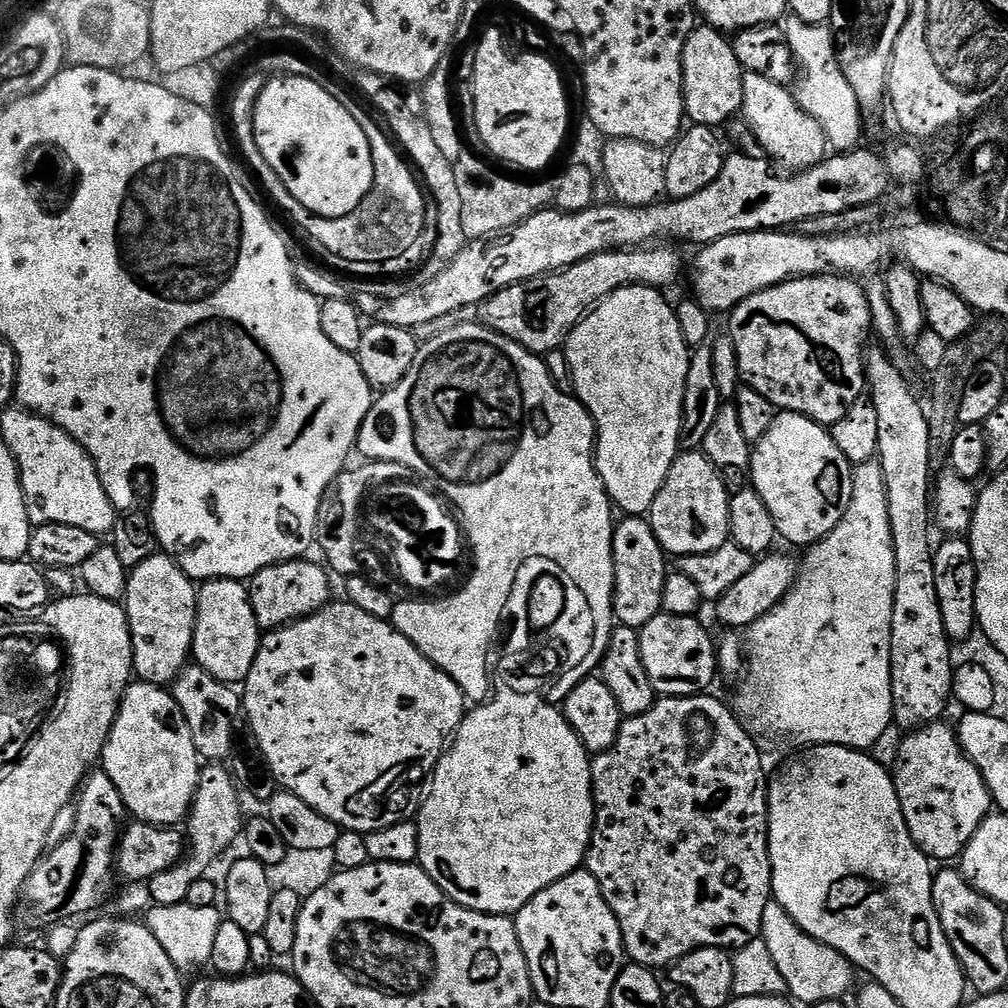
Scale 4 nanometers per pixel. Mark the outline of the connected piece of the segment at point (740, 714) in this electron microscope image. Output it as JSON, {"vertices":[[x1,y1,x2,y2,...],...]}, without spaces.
{"vertices":[[875,458,875,459,872,459,872,460,868,460,868,461,866,461,866,463,864,463,864,464,857,464,857,465,855,465,855,467,853,467,853,469,852,469,852,477,853,477,853,478,854,478,854,494,853,494,853,495,852,495,852,497,851,497,851,498,850,498,850,507,848,507,848,508,847,508,847,510,846,510,846,514,842,514,842,522,838,522,838,526,834,526,834,530,830,530,830,534,826,534,826,538,822,538,822,539,821,539,821,540,820,540,820,541,819,541,819,542,818,542,818,543,817,543,817,544,813,544,813,545,811,545,811,547,809,547,809,548,808,548,808,549,807,549,807,551,805,551,805,552,808,552,808,553,806,553,806,554,805,554,805,556,804,556,804,564,803,564,803,560,802,560,802,567,801,567,801,568,800,568,800,569,799,569,799,571,797,571,797,573,796,573,796,580,795,580,795,582,793,582,793,583,792,583,792,588,791,588,791,589,790,589,790,590,789,590,789,592,788,592,788,593,787,593,787,594,786,594,786,595,785,595,785,596,784,596,784,597,783,597,783,598,782,598,782,602,778,602,778,606,774,606,774,610,770,610,770,614,766,614,766,615,765,615,765,616,763,616,763,617,762,617,762,618,758,618,758,622,754,622,754,623,753,623,753,624,752,624,752,625,751,625,751,626,750,626,750,627,748,627,748,629,747,629,747,630,746,630,746,660,747,660,747,664,746,664,746,675,745,675,745,676,744,676,744,677,743,677,743,679,744,679,744,678,745,678,745,680,744,680,744,685,742,685,742,686,741,686,741,688,740,688,740,693,738,693,738,694,737,694,737,696,736,696,736,697,734,697,734,698,733,698,733,700,730,700,730,707,731,707,731,709,732,709,732,711,733,711,733,712,735,712,735,713,736,713,736,718,737,718,737,720,739,720,739,721,741,721,741,722,742,722,742,723,743,723,743,725,744,725,744,728,745,728,745,730,747,730,747,732,751,732,751,733,752,733,752,735,753,735,753,737,756,737,756,738,761,738,761,737,760,737,760,736,785,736,785,738,786,738,786,739,788,739,788,740,797,740,797,742,798,742,798,743,800,743,800,746,811,746,811,745,814,745,814,744,833,744,833,745,834,745,834,746,846,746,846,747,847,747,847,748,859,748,859,749,861,749,861,750,872,750,872,747,874,747,874,746,875,746,875,744,876,744,876,743,878,743,878,742,879,742,879,740,880,740,880,739,882,739,882,738,883,738,883,736,884,736,884,735,886,735,886,734,887,734,887,732,888,732,888,727,889,727,889,728,890,728,890,729,891,729,891,728,892,728,892,727,893,727,893,724,894,724,894,721,893,721,893,718,892,718,892,671,891,671,891,670,890,670,890,618,894,618,894,538,893,538,893,537,892,537,892,535,891,535,891,534,890,534,890,506,889,506,889,505,888,505,888,504,887,504,887,503,886,503,886,478,882,478,882,466,881,466,881,465,880,465,880,462,879,462,879,459,876,459,876,458]]}

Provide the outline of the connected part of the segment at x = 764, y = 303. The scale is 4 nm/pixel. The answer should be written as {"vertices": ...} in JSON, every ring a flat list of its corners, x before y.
{"vertices":[[829,274,826,276,801,276,795,280,787,280,773,288,762,290,750,298,742,301,737,308,732,309,727,317,727,335,732,337,734,350,738,350,738,366,740,367,740,379,747,387,758,390,762,398,766,398,775,408,785,412,797,412,808,416,811,420,825,426,833,426,854,406,860,396,866,392,866,349,869,347,868,336,873,335,870,304,864,293,863,283,857,282,850,276,837,276]]}

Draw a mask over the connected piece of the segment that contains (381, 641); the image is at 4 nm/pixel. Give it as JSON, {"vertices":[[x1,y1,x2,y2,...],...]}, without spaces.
{"vertices":[[329,602,314,614,302,617,293,624,282,628,273,628,263,633,260,649,254,658,254,666,248,679,242,685,242,708,248,712,248,724,260,743,260,752,264,755,263,763,283,791,298,794,306,806,314,806,318,814,330,818,341,829,367,834,394,826,403,820,415,817,418,811,416,791,431,777,436,763,444,749,448,747,456,734,456,729,464,721,466,701,462,690,438,666,434,666,418,649,414,647,395,626,386,620,373,618,366,610,347,602]]}

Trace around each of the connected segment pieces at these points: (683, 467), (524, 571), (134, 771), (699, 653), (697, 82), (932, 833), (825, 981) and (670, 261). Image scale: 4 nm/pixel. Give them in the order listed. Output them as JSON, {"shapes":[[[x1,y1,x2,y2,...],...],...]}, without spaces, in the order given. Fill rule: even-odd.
{"shapes":[[[684,450,677,455,670,466,670,474,666,474,666,482,662,482,662,490,658,490,658,498,654,498,654,506,650,513,650,523,658,542,665,553,673,557,706,554,710,550,718,550,718,546,729,543,728,534,728,501,730,489,718,474,714,462,704,456,700,450]],[[535,556,528,558,515,575,507,609,511,615,520,615,520,618,516,622,517,626,510,632,508,652,501,658,497,670,495,667,491,703,505,704,508,696,516,696,518,703,520,696,524,696,524,700,540,700,540,704,549,704,544,693,552,682,568,671,572,658,568,656,570,650,564,644,560,622,570,606,566,606,566,586,562,578,558,578,556,570,558,568,548,568,546,559],[544,580,556,580,556,584,560,584,560,592,564,592,564,604,560,604,560,612,556,612,556,620,552,620,552,624,536,624,536,620,532,620,532,596,536,596,536,584,544,584]],[[133,682,128,685,116,714,114,726,106,738,102,771,108,775,110,782,114,782,114,786,118,786,118,794,125,809,131,815,133,812,136,815,133,817,137,821,157,824,160,828,180,826,187,821,188,812,192,809,192,800,198,790,202,758,196,752,190,726,167,687,143,682]],[[661,611,646,626,639,629,640,645,642,646,642,666,646,666,646,674,650,674,650,682,654,686,657,697,698,696,709,691,712,679,718,676,718,648,708,637,708,632,699,624,696,616,671,616]],[[709,26,694,29,690,38,686,38,682,66,684,110,692,124,705,124,707,128,719,129,743,109,742,82,745,71,734,54,731,39,724,32]],[[937,722,905,736,896,752,894,779,906,826,925,856,933,861,955,861,993,811,992,796,982,774,962,750,955,727]],[[773,900,768,903,762,914,761,939,774,959,774,964,787,982,789,995,797,1002,815,1006,818,1002,843,999,851,988,856,970,854,965,833,947,818,943,812,936,806,935,793,922,780,903]],[[660,242,655,246,594,254,590,258,555,274,539,276,533,280,524,280,520,284,512,284,509,288,504,288,489,296,483,304,479,305,479,323,485,324,490,330,500,332,506,338,521,344,526,350,537,354,563,349,568,336,580,325,580,321,612,292,616,292,619,288,628,288,632,284,643,284,657,290,668,290,671,284,678,283,680,275,683,272,685,275,686,260,684,264,683,258,672,248,675,247]]]}

